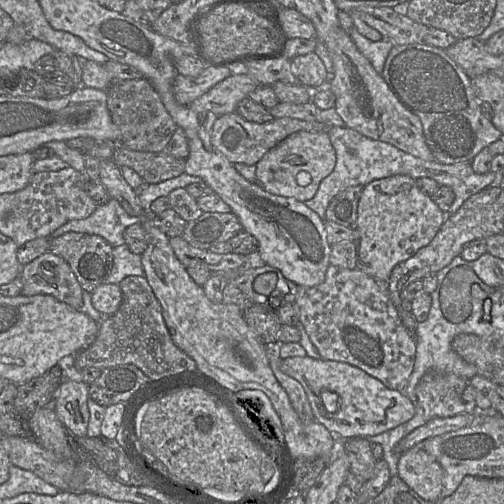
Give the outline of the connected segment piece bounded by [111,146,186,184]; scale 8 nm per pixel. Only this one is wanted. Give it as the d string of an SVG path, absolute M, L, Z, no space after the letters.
M118 146L111 160L118 167L129 167L147 184L157 184L175 178L185 171L186 159L180 159L165 151L142 152Z

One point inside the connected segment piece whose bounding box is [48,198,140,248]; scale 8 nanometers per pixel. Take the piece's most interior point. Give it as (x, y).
(109, 221)

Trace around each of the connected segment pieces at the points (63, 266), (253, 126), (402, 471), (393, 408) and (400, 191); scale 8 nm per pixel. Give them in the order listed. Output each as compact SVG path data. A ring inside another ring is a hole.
M47 251L22 266L20 278L23 283L22 295L51 295L73 309L81 309L83 289L62 257Z
M232 112L218 116L211 134L213 148L223 154L232 164L242 163L245 165L256 165L262 157L286 139L291 134L304 130L313 132L327 132L330 129L327 125L317 121L304 121L294 118L274 118L267 123L250 122Z
M413 447L403 453L397 475L423 499L434 503L440 500L444 471L424 449Z
M307 355L295 356L282 359L281 370L303 386L315 421L336 437L353 439L375 436L409 421L415 415L415 407L404 392L387 388L380 380L348 363L314 359ZM323 390L338 394L339 409L336 413L324 410L320 398Z
M395 175L363 187L356 222L356 269L379 283L387 283L393 268L427 246L441 228L446 214L422 192L415 179Z

